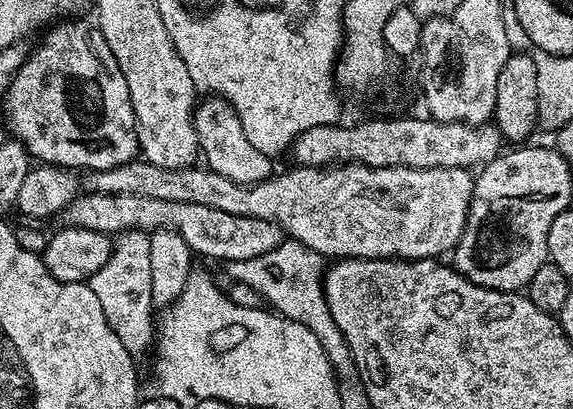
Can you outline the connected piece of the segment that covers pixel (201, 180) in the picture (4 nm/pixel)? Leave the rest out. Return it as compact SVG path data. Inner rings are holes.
M133 161L114 169L89 171L82 179L82 187L88 193L111 195L145 195L170 203L206 205L210 209L222 209L222 213L234 213L242 217L258 217L262 221L274 221L291 237L318 254L342 259L435 259L444 257L455 248L462 237L472 204L474 175L467 167L368 167L365 163L345 163L331 167L293 166L293 171L273 174L252 186L236 184L228 177L211 171L204 165L174 169L162 169L147 161Z

